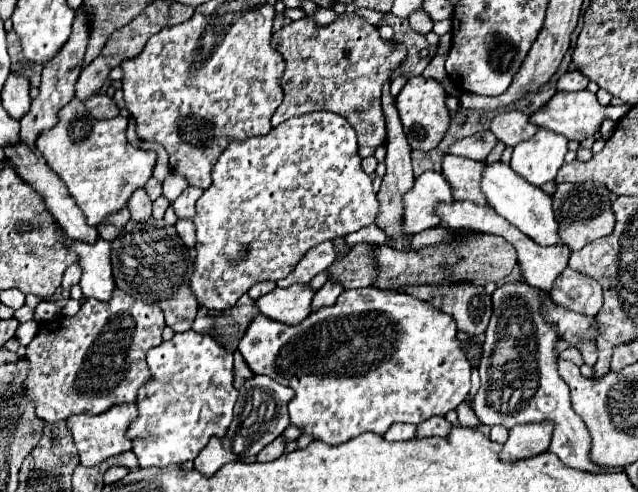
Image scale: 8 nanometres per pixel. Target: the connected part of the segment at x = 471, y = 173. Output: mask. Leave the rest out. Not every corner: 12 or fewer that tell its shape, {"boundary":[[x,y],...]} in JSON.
{"boundary":[[445,155],[443,175],[457,201],[489,205],[479,183],[483,165]]}

